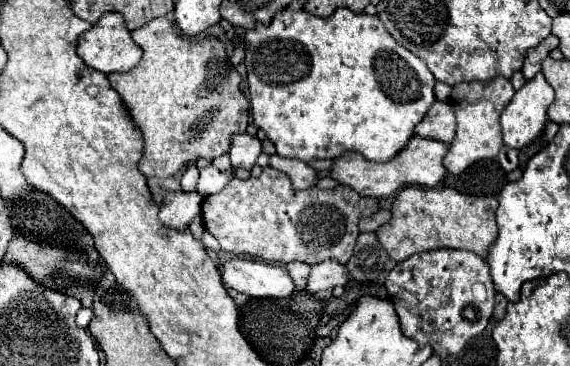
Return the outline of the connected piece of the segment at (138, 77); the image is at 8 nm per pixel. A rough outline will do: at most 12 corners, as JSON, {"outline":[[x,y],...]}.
{"outline":[[162,16],[108,74],[146,142],[146,176],[226,152],[250,104],[216,36]]}

